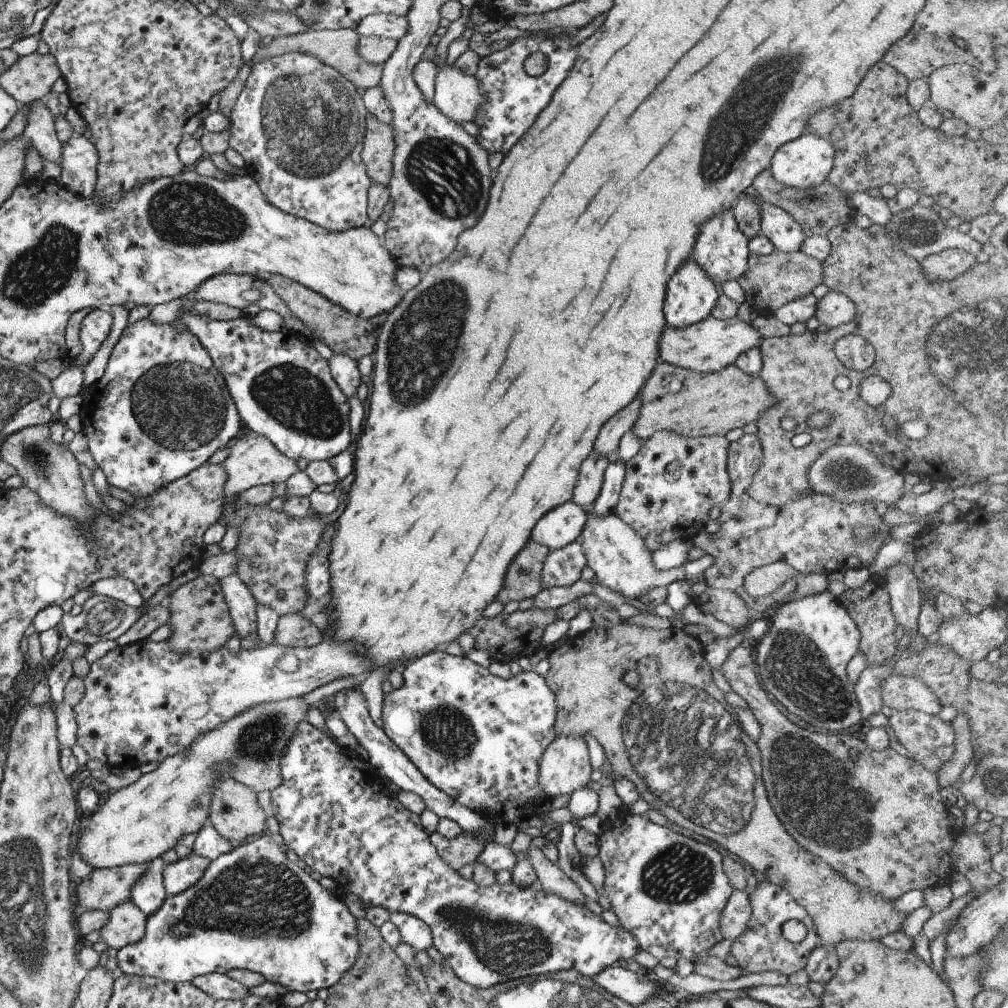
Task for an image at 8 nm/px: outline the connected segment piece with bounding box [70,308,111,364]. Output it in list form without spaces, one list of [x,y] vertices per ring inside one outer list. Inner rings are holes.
[[[104,308],[92,309],[81,320],[79,325],[79,340],[81,342],[81,351],[70,361],[75,364],[85,364],[88,362],[99,344],[105,340],[111,328],[111,313]]]

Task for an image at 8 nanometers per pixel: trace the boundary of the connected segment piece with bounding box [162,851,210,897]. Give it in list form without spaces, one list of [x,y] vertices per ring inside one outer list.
[[[193,851],[183,859],[177,859],[173,864],[163,865],[162,883],[167,897],[179,894],[191,888],[209,866],[207,858]]]

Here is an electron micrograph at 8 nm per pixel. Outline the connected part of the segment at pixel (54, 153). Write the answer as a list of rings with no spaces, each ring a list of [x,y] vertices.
[[[33,100],[24,107],[25,128],[22,137],[35,147],[40,158],[60,164],[61,145],[55,134],[53,116],[44,100]]]

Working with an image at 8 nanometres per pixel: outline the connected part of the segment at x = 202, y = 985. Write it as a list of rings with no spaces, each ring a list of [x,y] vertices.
[[[207,973],[203,976],[197,976],[190,983],[214,999],[236,1001],[241,1000],[243,996],[248,994],[248,988],[245,988],[243,984],[239,984],[236,980],[219,973]]]

